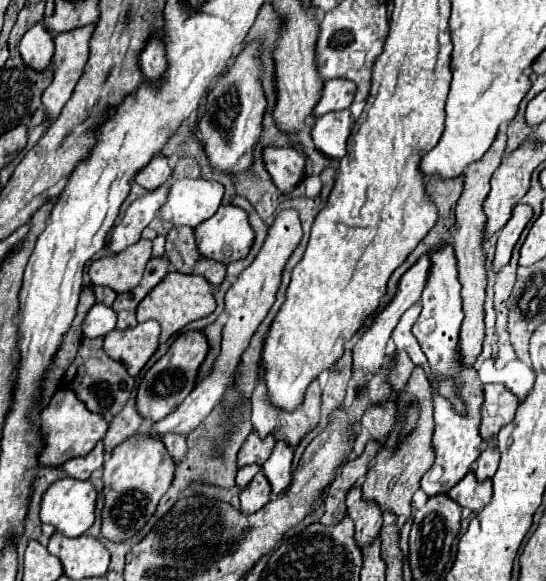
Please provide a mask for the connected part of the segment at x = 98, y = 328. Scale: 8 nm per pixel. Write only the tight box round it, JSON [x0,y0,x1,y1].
[82,303,116,339]

